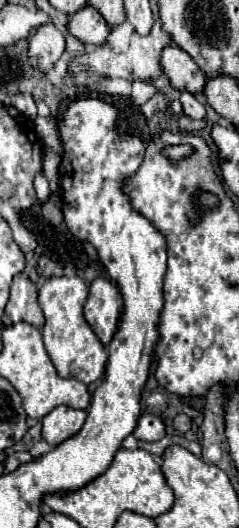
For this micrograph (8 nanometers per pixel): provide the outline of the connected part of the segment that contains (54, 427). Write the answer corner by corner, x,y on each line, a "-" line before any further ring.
58,406
50,414
44,416
42,438
48,444
58,446
64,440
68,440
70,436
78,434
80,428
84,426
84,420
86,420
86,410
74,410
68,406

